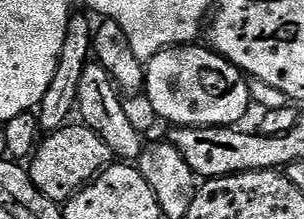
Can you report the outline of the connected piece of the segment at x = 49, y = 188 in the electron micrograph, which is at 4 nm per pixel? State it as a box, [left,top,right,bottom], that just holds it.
[27,122,113,202]

